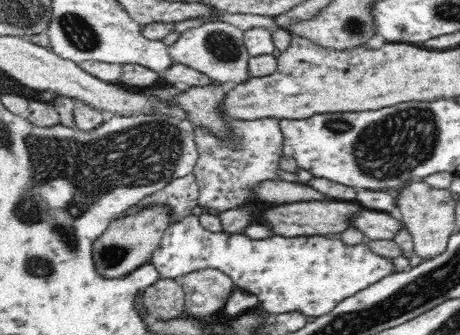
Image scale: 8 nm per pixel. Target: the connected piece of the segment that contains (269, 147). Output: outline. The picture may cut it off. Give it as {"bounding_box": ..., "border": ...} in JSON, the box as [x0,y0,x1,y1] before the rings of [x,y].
{"bounding_box":[194,118,283,212],"border":[[[277,118],[232,119],[232,124],[228,125],[232,127],[232,136],[226,140],[218,140],[195,126],[199,160],[194,174],[200,189],[198,204],[204,209],[217,208],[222,212],[245,205],[252,201],[253,186],[261,180],[278,179],[277,171],[281,169],[283,134]]]}

